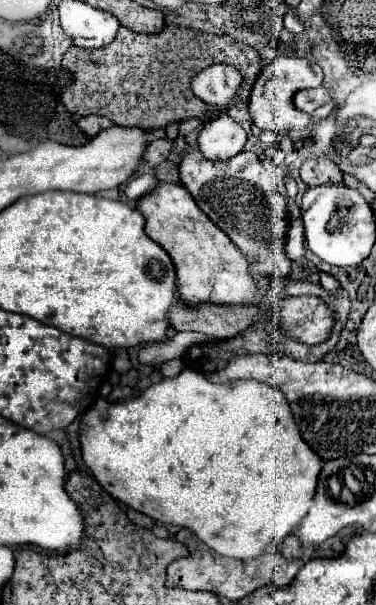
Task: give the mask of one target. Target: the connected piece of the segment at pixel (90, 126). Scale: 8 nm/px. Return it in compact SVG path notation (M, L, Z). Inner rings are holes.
M88 115L88 117L82 117L80 121L78 121L78 127L86 133L86 135L90 135L90 137L94 137L94 135L98 135L102 129L108 129L108 127L114 127L114 123L110 121L110 119L106 119L106 117L98 117L98 115Z

